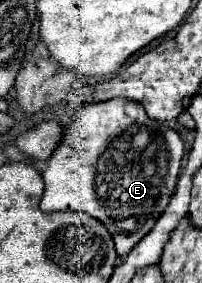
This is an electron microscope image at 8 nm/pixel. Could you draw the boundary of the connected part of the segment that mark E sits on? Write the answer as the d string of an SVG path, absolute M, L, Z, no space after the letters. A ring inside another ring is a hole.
M123 97L101 103L85 103L77 111L73 123L63 127L63 139L47 161L47 169L43 171L45 193L39 207L43 211L81 211L99 219L113 235L117 253L125 255L135 243L139 243L139 239L143 239L143 235L147 235L147 231L151 231L155 219L159 219L159 215L165 211L175 191L175 181L183 155L185 147L177 131L171 129L167 123L155 123L153 119L149 119L141 103ZM143 127L149 131L151 141L149 145L139 147L135 145L135 137L141 133Z

